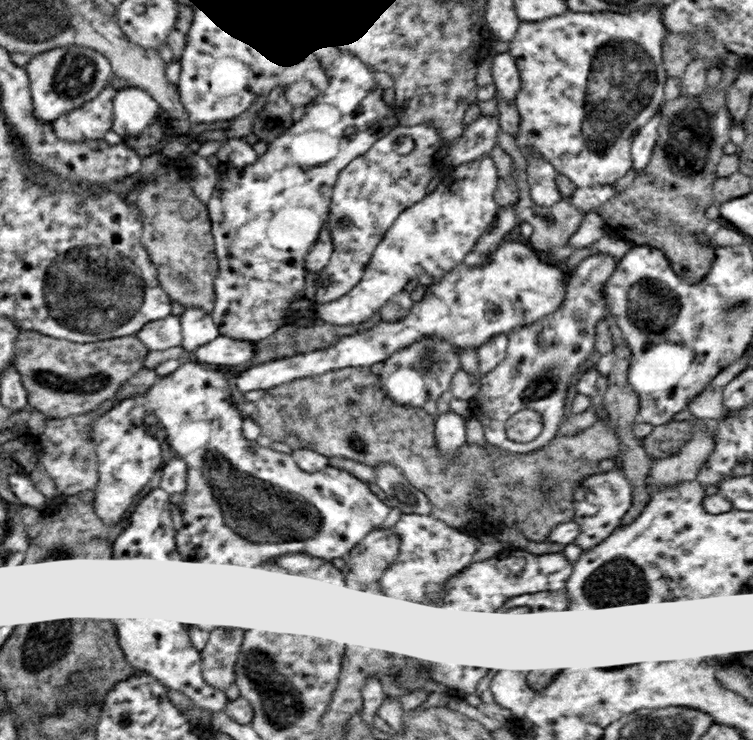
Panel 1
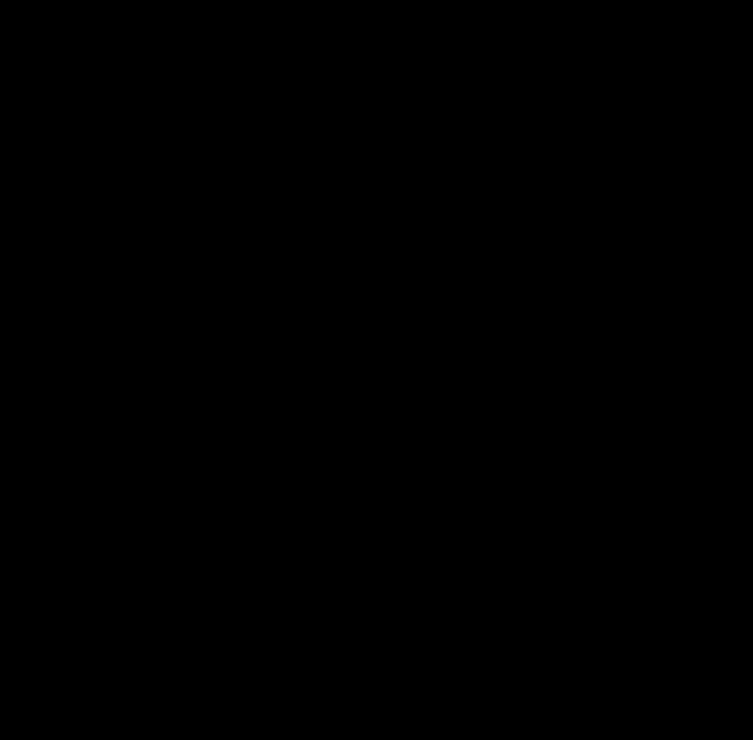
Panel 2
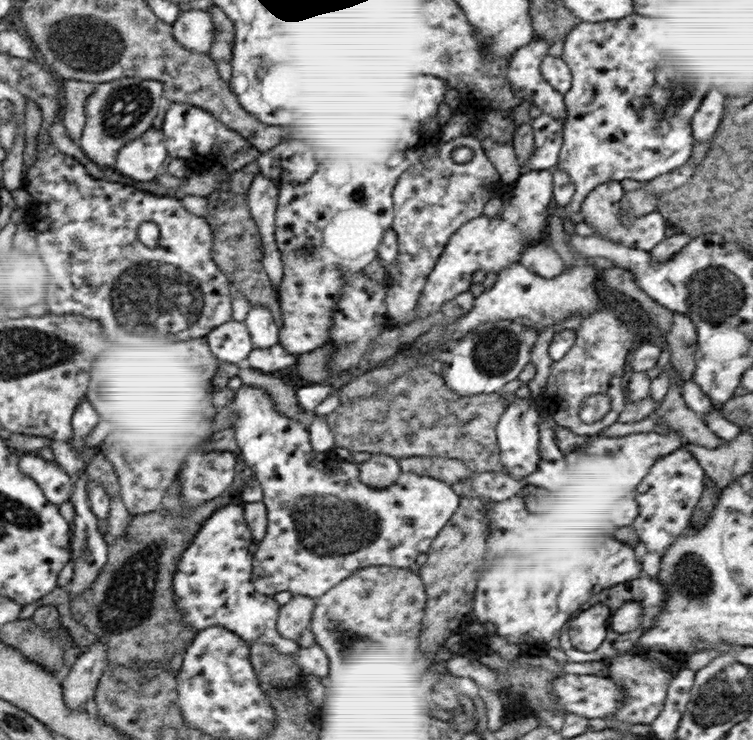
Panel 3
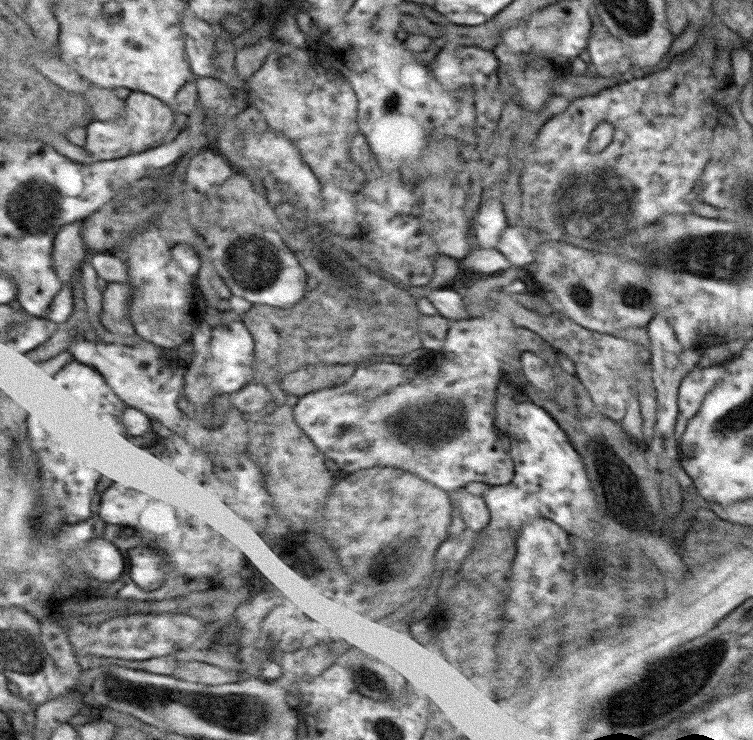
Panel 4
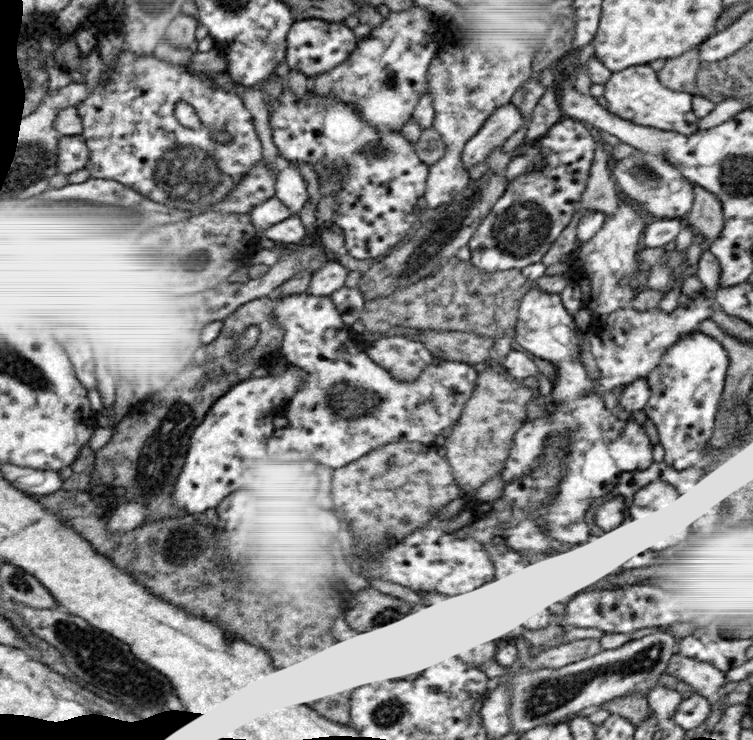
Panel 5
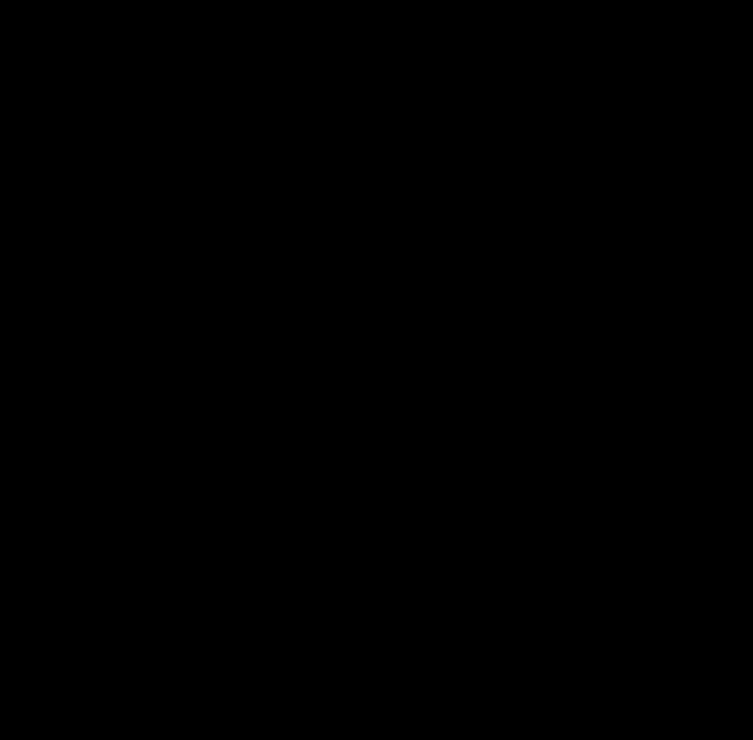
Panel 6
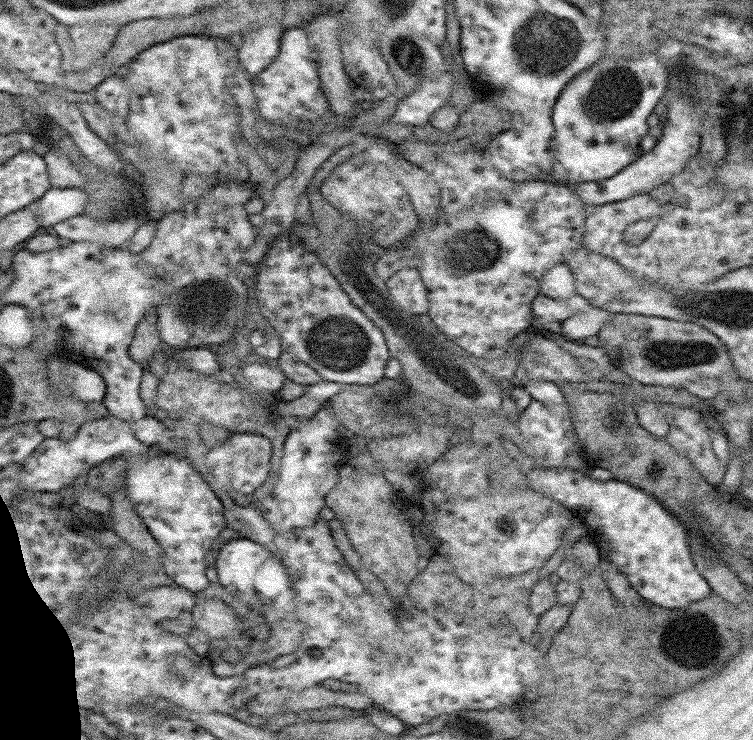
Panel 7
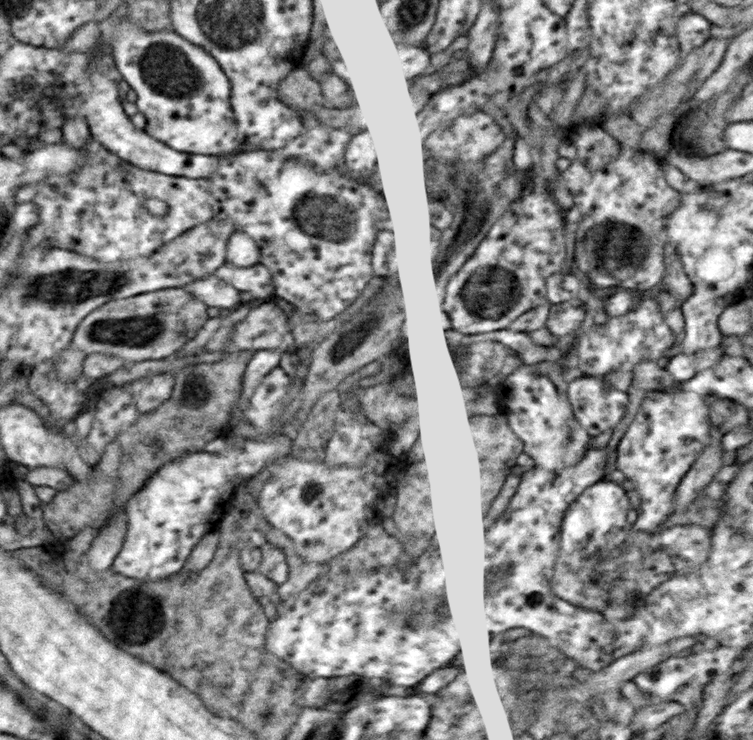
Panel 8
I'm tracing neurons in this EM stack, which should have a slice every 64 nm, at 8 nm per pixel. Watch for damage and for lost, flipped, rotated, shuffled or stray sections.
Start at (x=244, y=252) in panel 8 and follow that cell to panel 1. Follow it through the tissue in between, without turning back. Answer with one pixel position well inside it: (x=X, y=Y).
(x=199, y=327)

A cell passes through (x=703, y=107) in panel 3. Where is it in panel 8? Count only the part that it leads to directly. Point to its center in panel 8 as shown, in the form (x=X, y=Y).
(x=692, y=30)

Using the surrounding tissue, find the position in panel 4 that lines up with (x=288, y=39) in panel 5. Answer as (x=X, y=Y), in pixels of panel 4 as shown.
(x=496, y=66)

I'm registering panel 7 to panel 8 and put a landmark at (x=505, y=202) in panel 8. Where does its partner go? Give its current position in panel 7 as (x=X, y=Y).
(x=319, y=254)

